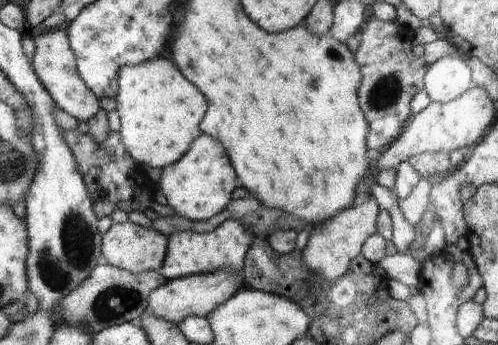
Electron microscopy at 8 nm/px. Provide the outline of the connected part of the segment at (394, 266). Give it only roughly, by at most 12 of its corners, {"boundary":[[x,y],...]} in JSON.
{"boundary":[[410,253],[385,256],[386,279],[418,286],[421,263]]}

